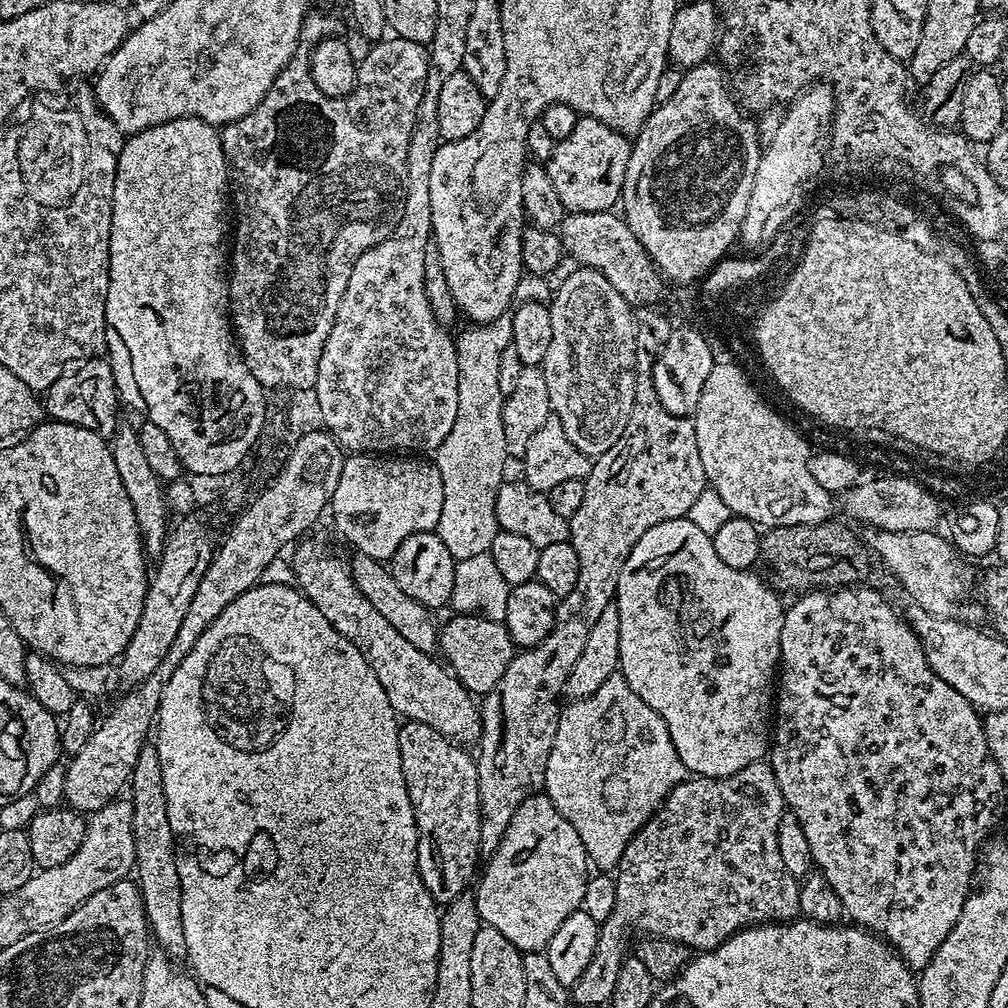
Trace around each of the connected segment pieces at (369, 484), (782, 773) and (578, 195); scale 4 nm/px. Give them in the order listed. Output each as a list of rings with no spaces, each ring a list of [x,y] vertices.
[[[352,454],[342,466],[330,516],[332,512],[337,530],[356,547],[359,555],[388,562],[410,534],[436,531],[438,518],[442,518],[443,497],[442,474],[431,459]]]
[[[866,586],[813,590],[797,595],[793,599],[796,601],[787,605],[780,635],[778,695],[774,700],[774,739],[770,744],[770,763],[774,778],[778,778],[778,790],[782,790],[785,805],[806,832],[813,865],[824,875],[826,882],[830,882],[834,894],[842,898],[847,919],[887,942],[909,968],[923,970],[930,958],[934,958],[938,946],[942,946],[946,934],[954,930],[954,922],[958,922],[958,914],[962,914],[968,893],[973,891],[978,853],[993,835],[996,807],[1000,804],[1006,781],[1000,777],[998,766],[986,746],[981,713],[969,700],[962,698],[954,686],[942,682],[942,678],[934,674],[920,639],[907,619],[901,613],[899,616],[884,601],[882,593],[862,587]]]
[[[581,115],[568,137],[555,145],[546,163],[550,182],[554,182],[554,190],[558,190],[558,198],[562,198],[565,209],[569,213],[613,211],[624,194],[626,166],[631,153],[629,137],[614,131],[598,118]]]

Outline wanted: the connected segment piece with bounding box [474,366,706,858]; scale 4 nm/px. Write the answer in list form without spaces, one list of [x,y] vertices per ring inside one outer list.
[[[641,367],[637,371],[634,410],[630,414],[630,422],[623,438],[613,448],[595,457],[590,474],[583,481],[586,494],[582,498],[582,507],[570,521],[570,539],[574,550],[578,550],[578,586],[574,586],[574,590],[570,590],[570,594],[566,594],[557,603],[556,621],[550,634],[546,634],[546,638],[542,638],[542,642],[535,644],[533,648],[517,651],[510,666],[506,666],[506,674],[498,678],[498,686],[483,693],[482,703],[479,705],[480,753],[477,751],[474,759],[480,799],[480,854],[484,858],[492,856],[498,850],[506,834],[506,826],[510,826],[510,818],[514,818],[518,806],[522,806],[526,798],[544,792],[546,758],[550,758],[550,746],[554,746],[554,734],[558,734],[566,678],[570,678],[574,662],[578,662],[582,655],[586,640],[590,638],[590,630],[594,630],[594,622],[598,622],[606,606],[614,603],[618,574],[630,550],[634,550],[638,538],[642,538],[642,534],[646,534],[650,526],[687,517],[691,513],[688,511],[706,491],[693,421],[686,416],[670,414],[670,410],[662,406],[652,381],[651,367]]]

